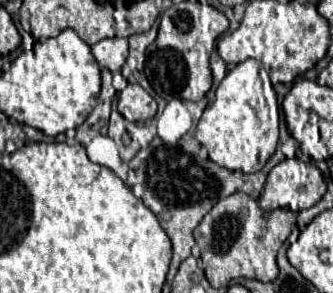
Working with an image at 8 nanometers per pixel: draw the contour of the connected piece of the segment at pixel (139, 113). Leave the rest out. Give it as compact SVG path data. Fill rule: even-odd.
M129 83L119 93L119 113L127 121L147 121L155 117L157 101L141 85Z

